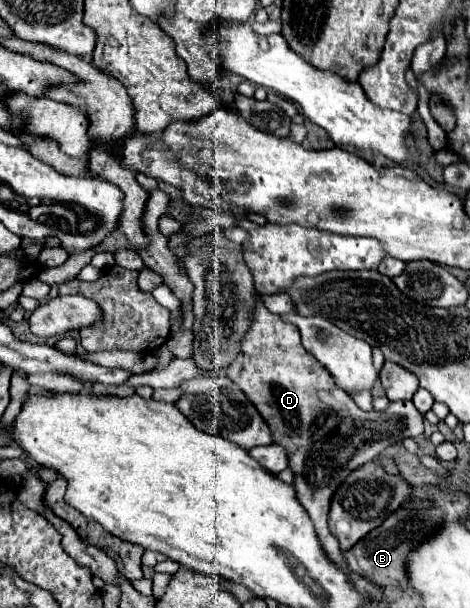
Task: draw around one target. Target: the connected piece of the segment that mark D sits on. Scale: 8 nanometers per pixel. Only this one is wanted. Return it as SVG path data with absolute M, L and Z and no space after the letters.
M255 296L253 322L249 330L245 332L245 336L241 338L241 352L237 354L233 364L227 368L227 376L255 404L263 420L269 424L275 444L289 450L289 468L295 472L297 498L309 512L313 524L317 526L319 540L325 552L329 554L329 558L337 562L339 566L347 566L343 552L339 550L339 542L331 536L327 528L327 512L329 512L329 502L331 502L333 492L349 476L351 470L363 466L365 462L379 458L379 454L391 444L397 444L403 438L417 438L419 434L423 434L423 416L409 400L391 402L385 412L375 412L375 410L363 412L353 402L353 398L335 384L335 378L303 348L297 326L283 322L281 316L277 314L271 314L259 296Z

